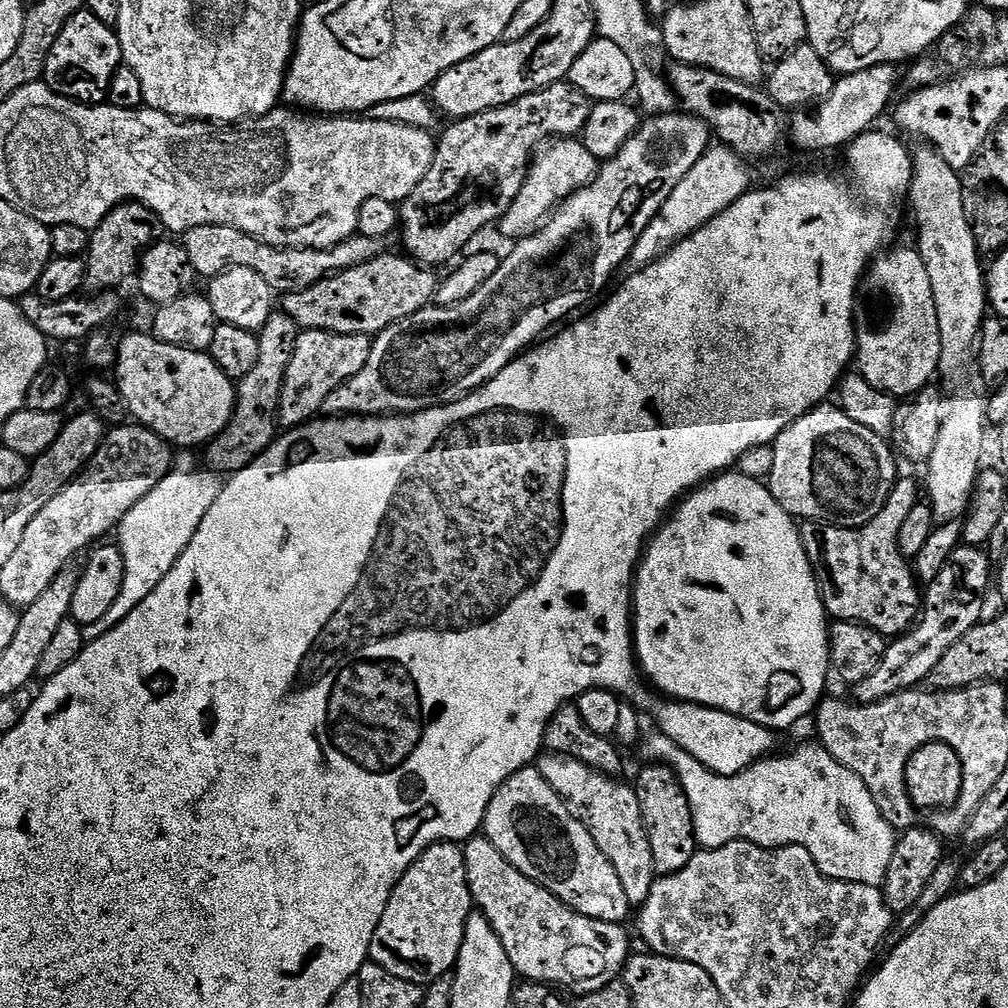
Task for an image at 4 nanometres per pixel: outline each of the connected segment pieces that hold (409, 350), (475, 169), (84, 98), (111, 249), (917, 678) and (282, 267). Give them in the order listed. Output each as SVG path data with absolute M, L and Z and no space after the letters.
M673 110L664 115L653 115L651 118L645 119L635 135L624 143L622 150L616 156L610 157L599 165L596 175L592 177L592 181L587 186L579 188L578 191L560 201L555 211L535 231L525 235L523 238L517 239L520 241L513 246L512 253L508 257L505 255L501 259L494 276L489 281L486 281L476 293L471 294L470 298L466 298L456 305L426 307L418 314L414 314L410 318L406 318L402 322L398 322L394 326L390 326L386 330L379 332L375 339L373 339L370 358L366 358L366 366L362 366L362 370L358 370L358 374L354 374L354 378L350 378L342 386L338 386L338 390L334 390L334 394L330 394L330 398L326 398L323 411L325 413L328 412L327 415L332 418L343 418L346 416L387 416L389 414L424 412L427 408L440 408L444 404L453 404L456 400L462 400L469 392L475 392L476 389L487 384L489 380L493 380L507 364L511 364L525 350L531 349L541 339L539 336L551 324L556 324L559 320L566 319L571 312L576 312L583 304L590 303L607 286L608 279L623 264L627 265L629 263L630 253L634 250L636 239L650 226L650 222L662 210L662 206L670 198L670 194L674 194L674 188L682 182L682 178L686 178L690 170L693 170L695 163L709 149L710 141L708 141L708 136L710 140L710 129L706 121L701 120L699 116L690 116L680 110Z
M561 82L540 92L526 94L513 104L449 123L444 141L439 141L436 161L430 166L426 178L418 182L399 209L399 227L402 232L404 228L403 251L421 266L437 266L454 259L483 224L503 221L526 182L528 169L537 151L536 144L543 145L553 138L579 137L590 118L592 106L593 101L582 94L582 90L575 88L571 82Z
M85 10L74 14L74 18L66 22L58 42L54 42L50 50L42 80L68 100L95 106L107 101L110 82L122 67L123 59L120 37L115 27L106 22L98 22L94 14Z
M119 204L97 228L91 229L92 241L84 265L84 288L89 293L110 292L119 289L128 279L137 275L144 252L165 239L164 223L145 204Z
M957 546L934 582L926 585L922 611L915 625L885 647L882 662L878 662L878 670L874 670L870 678L851 685L851 699L857 704L873 704L899 692L919 689L927 681L930 670L942 662L942 654L946 654L962 634L985 619L984 603L993 588L994 564L989 553L980 546Z
M207 224L191 228L189 232L183 233L182 243L186 254L190 254L190 266L194 266L197 277L211 278L226 270L245 268L266 278L276 294L306 290L314 286L314 282L322 282L327 276L344 272L355 264L370 262L382 252L381 241L359 234L334 248L275 248L242 230L234 230L228 224Z

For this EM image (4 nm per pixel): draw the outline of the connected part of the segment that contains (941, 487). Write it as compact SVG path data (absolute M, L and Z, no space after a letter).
M964 392L947 401L934 454L926 461L926 500L931 504L937 521L956 522L969 511L976 481L982 471L980 459L984 456L984 424L986 425L986 400L983 395L980 397L976 392Z

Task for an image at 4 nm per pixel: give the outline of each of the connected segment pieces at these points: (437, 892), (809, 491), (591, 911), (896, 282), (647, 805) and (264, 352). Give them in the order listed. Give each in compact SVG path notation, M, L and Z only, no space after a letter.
M456 842L430 846L394 886L370 942L371 963L421 986L441 980L455 969L467 919L473 911L463 847Z
M832 402L818 404L810 409L805 416L795 420L786 430L782 430L782 434L778 434L778 438L771 447L774 450L774 470L768 475L767 486L774 494L778 506L782 506L782 510L786 510L792 517L799 518L804 522L833 524L836 528L861 528L866 526L874 518L878 518L878 514L882 514L882 506L886 506L898 479L898 473L896 473L897 457L894 455L893 445L885 437L874 434L874 430L866 430L866 426L854 422L854 418L850 418L839 406Z
M529 766L521 772L515 772L497 790L486 810L482 832L519 872L550 890L550 894L557 896L574 911L607 924L624 924L627 921L630 905L626 890L622 890L622 882L614 866L610 866L610 858L598 850L598 842L594 842L590 830L586 830L583 822L570 811L563 798L550 786L550 782L542 778L539 767Z
M915 247L886 252L871 265L870 272L892 295L895 311L884 334L864 337L858 347L858 372L866 378L866 382L870 382L870 386L893 398L911 398L933 383L940 367L940 335L938 314L934 310L934 290L930 286L930 274L926 274L926 262L922 262Z
M649 763L634 781L636 797L642 810L642 822L650 842L650 854L654 854L657 877L680 872L694 858L698 851L694 818L686 790L682 790L680 780L666 764Z
M282 310L273 311L266 326L258 333L258 363L236 384L236 405L230 422L203 449L203 463L217 474L235 474L250 466L272 445L278 435L282 384L290 358L294 358L294 346L302 329Z

